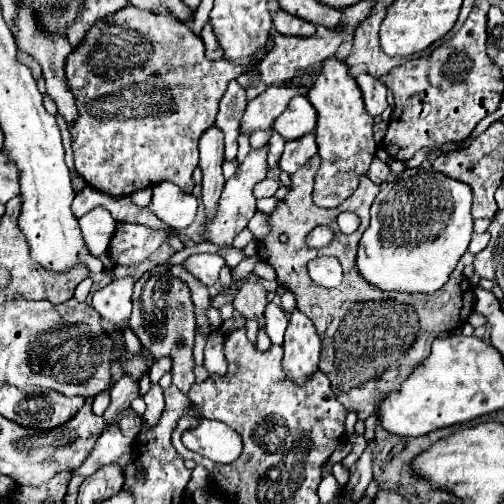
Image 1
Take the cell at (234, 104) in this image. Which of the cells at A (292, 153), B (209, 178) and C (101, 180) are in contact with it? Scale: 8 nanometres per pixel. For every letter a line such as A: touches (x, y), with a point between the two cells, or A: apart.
A: apart
B: touches (223, 140)
C: touches (220, 99)

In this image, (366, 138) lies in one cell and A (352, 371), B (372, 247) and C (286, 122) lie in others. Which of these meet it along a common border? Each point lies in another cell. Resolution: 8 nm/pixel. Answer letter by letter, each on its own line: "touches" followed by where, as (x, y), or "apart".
A: touches (340, 203)
B: apart
C: touches (315, 111)

